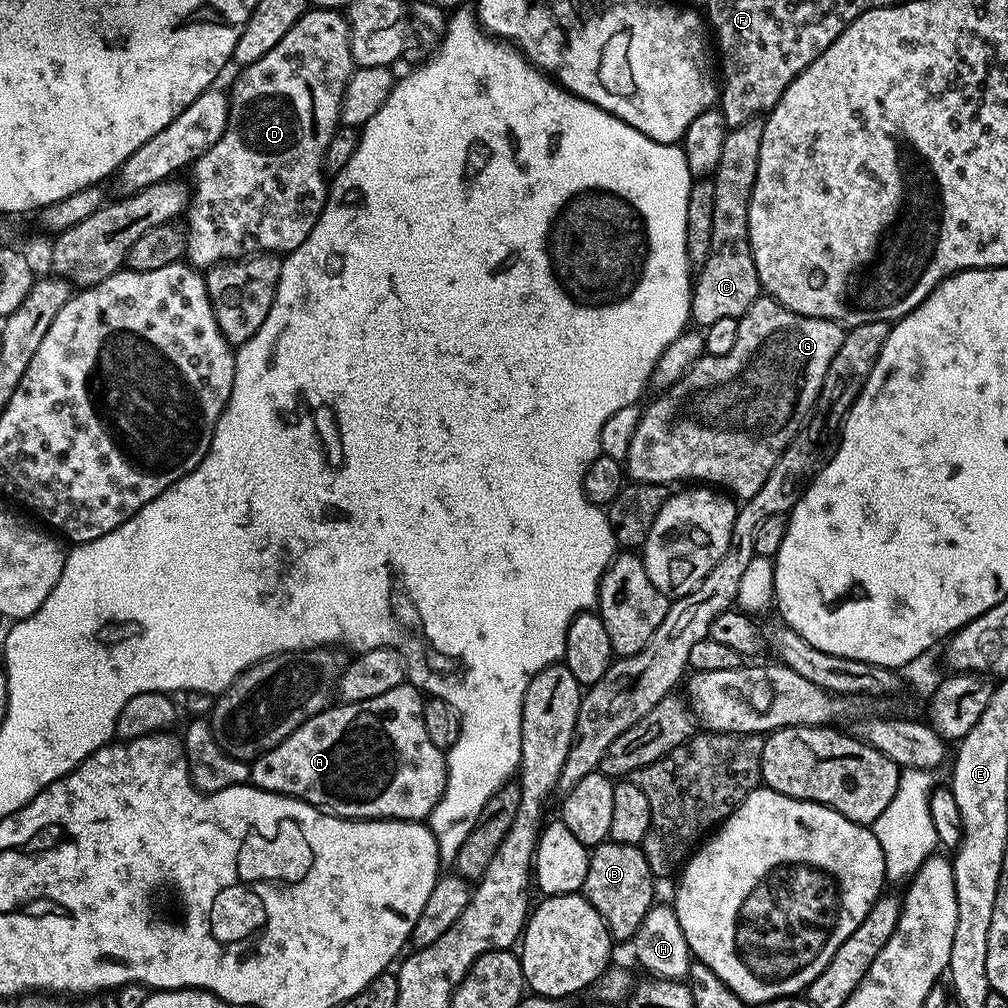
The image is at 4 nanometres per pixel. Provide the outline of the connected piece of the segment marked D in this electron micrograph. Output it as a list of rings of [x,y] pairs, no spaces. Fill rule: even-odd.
[[[312,8],[305,12],[290,30],[286,30],[286,35],[282,37],[282,42],[274,46],[274,50],[269,50],[267,54],[262,54],[258,62],[245,64],[239,69],[240,77],[232,84],[232,92],[228,96],[228,121],[226,130],[206,154],[202,154],[196,159],[196,163],[191,165],[192,180],[190,179],[190,203],[186,209],[188,224],[186,223],[186,260],[197,270],[207,270],[213,268],[215,264],[225,260],[239,260],[247,258],[253,254],[287,254],[292,252],[314,230],[318,218],[322,214],[324,205],[328,202],[329,181],[326,179],[324,170],[324,155],[326,146],[330,146],[330,138],[334,138],[337,128],[341,127],[340,107],[344,91],[348,85],[348,80],[352,77],[354,65],[350,54],[350,38],[348,37],[348,21],[343,11],[334,8]]]

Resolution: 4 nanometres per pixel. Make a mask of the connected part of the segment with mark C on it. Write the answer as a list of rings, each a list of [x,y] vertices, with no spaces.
[[[757,118],[742,122],[736,128],[728,128],[726,140],[722,142],[722,158],[718,158],[718,166],[711,177],[714,186],[714,230],[710,230],[710,254],[706,262],[699,265],[692,282],[692,315],[693,325],[701,329],[710,327],[721,318],[739,320],[750,310],[750,306],[762,295],[758,270],[754,266],[754,258],[750,250],[750,234],[748,233],[748,200],[754,190],[754,182],[758,178],[758,150],[762,150],[762,130],[764,120]]]

